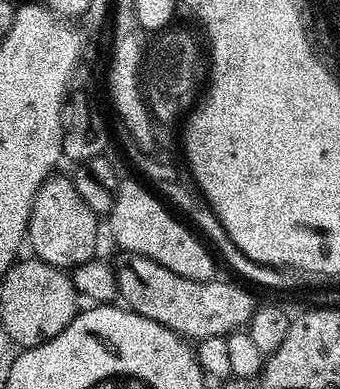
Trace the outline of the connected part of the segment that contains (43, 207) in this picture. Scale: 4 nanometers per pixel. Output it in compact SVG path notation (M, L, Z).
M51 176L39 188L33 201L29 229L28 245L33 245L32 253L52 266L72 268L91 260L97 250L97 222L99 215L91 212L87 204L83 204L83 196L75 188L72 177L57 178Z

